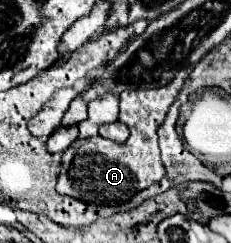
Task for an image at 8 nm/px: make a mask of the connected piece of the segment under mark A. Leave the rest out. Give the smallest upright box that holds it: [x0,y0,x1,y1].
[56,70,188,206]

